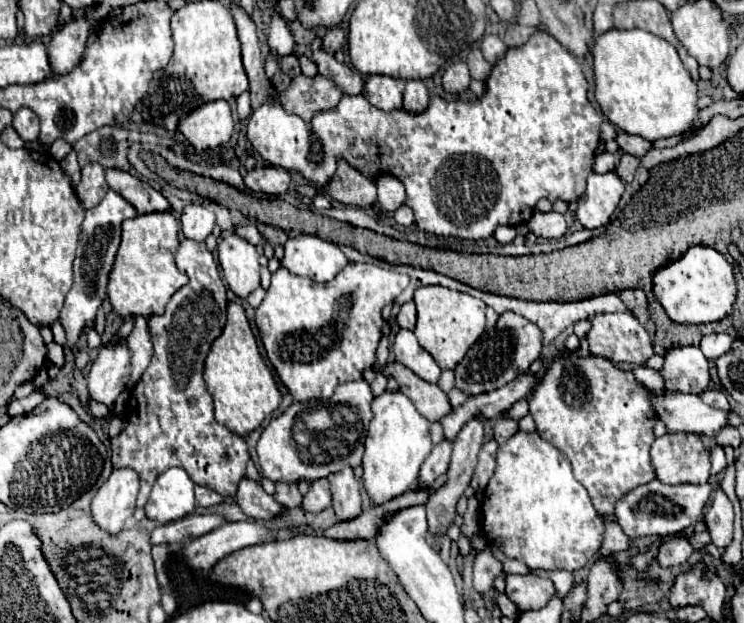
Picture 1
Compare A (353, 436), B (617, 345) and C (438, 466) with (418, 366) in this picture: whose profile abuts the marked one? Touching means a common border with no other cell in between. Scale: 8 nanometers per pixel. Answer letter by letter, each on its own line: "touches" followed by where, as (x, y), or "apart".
A: apart
B: apart
C: apart

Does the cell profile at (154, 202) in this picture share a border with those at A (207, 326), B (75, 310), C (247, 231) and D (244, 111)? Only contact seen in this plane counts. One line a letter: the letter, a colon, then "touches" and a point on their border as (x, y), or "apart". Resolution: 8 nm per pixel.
A: apart
B: touches (125, 199)
C: apart
D: apart

